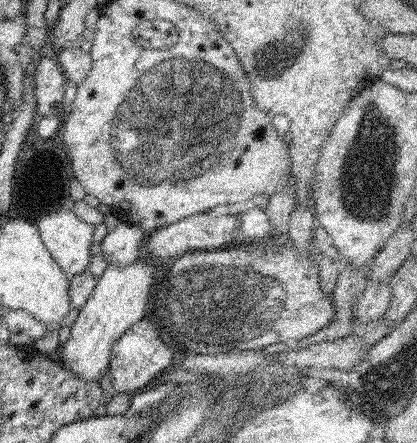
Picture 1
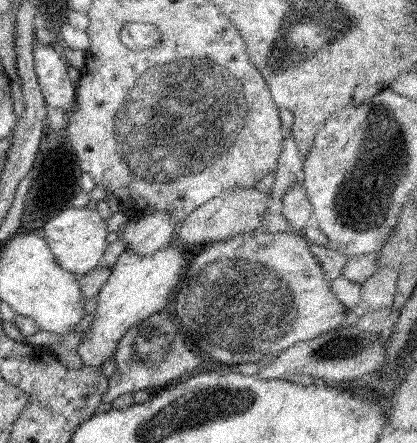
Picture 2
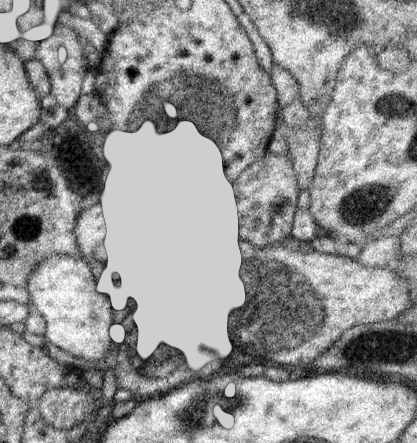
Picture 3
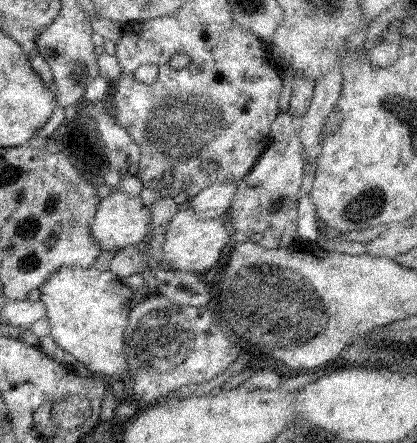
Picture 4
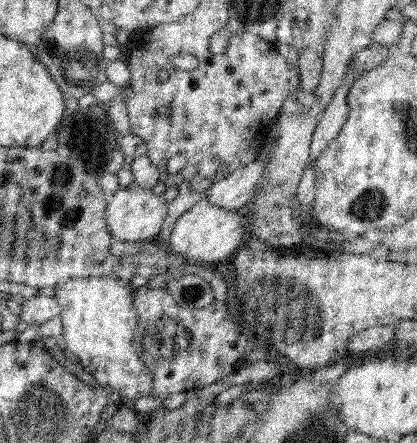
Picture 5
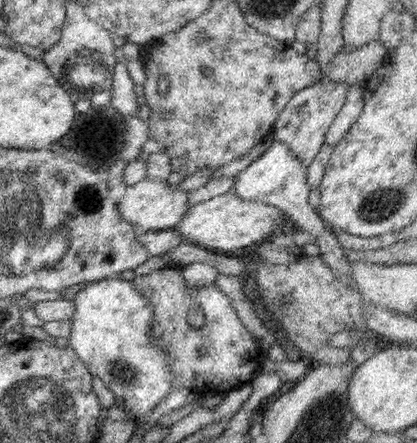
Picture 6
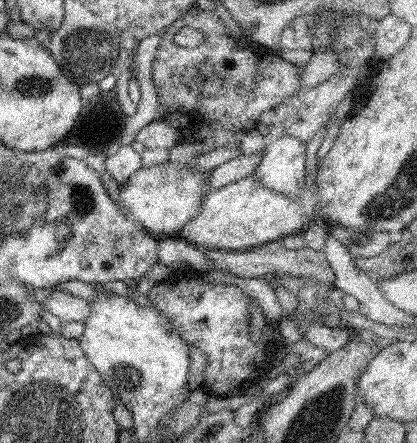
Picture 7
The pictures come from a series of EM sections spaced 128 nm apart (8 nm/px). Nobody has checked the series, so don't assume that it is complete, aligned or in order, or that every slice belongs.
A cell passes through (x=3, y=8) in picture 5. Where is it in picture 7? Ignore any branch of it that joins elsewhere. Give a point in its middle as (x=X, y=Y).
(x=42, y=3)

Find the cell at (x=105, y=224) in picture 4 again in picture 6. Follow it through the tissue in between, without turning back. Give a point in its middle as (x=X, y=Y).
(x=157, y=207)

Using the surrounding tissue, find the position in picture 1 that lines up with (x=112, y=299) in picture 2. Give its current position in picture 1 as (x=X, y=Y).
(x=109, y=294)

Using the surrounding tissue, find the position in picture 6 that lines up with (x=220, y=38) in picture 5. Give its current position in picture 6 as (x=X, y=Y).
(x=229, y=40)

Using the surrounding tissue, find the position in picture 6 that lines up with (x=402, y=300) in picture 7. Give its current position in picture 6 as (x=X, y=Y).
(x=396, y=299)

